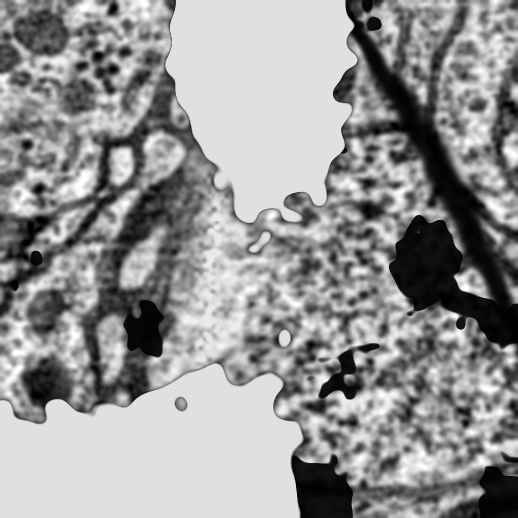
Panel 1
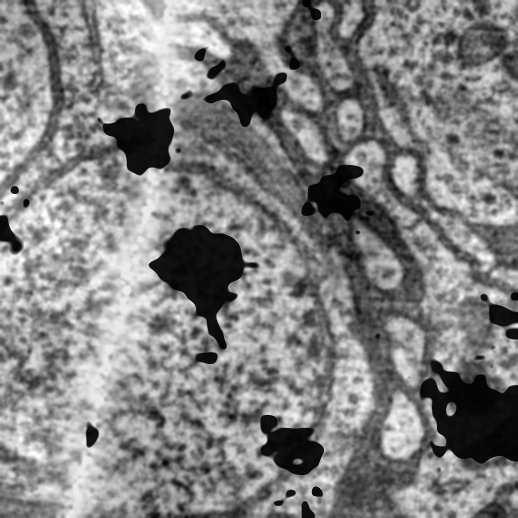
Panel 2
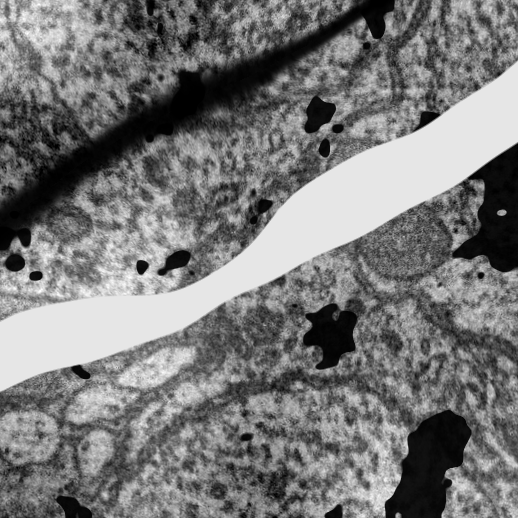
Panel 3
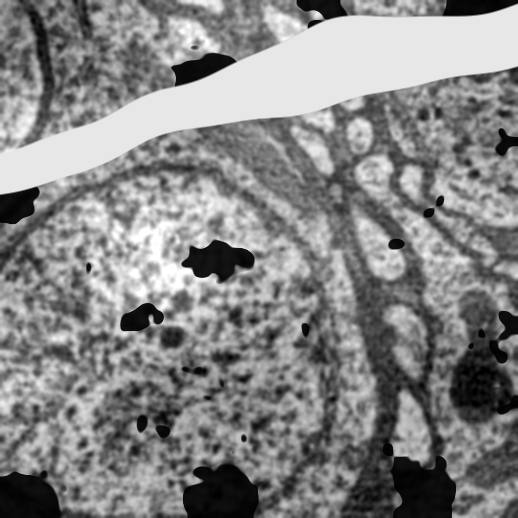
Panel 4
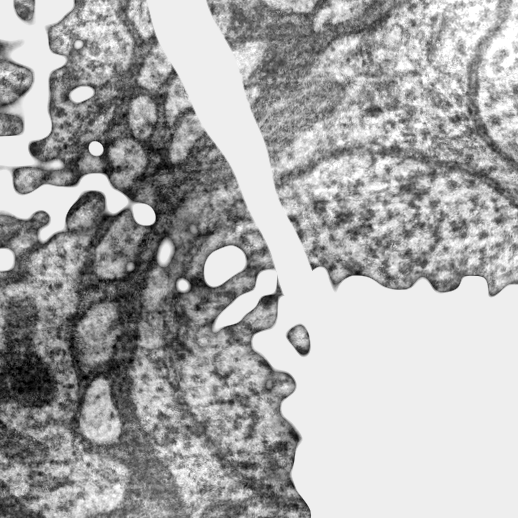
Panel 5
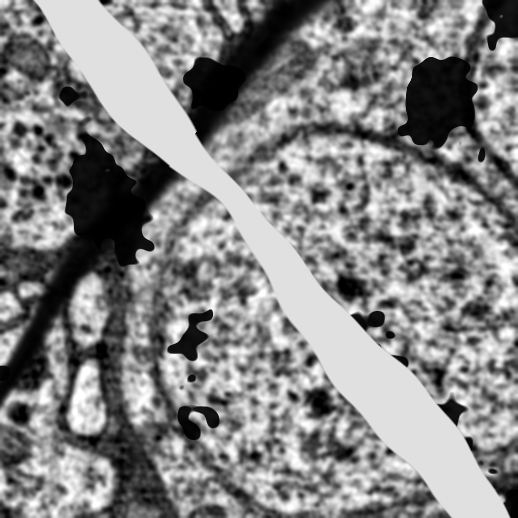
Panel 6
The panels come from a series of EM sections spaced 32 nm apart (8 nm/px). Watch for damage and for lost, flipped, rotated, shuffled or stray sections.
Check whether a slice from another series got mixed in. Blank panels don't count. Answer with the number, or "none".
3

